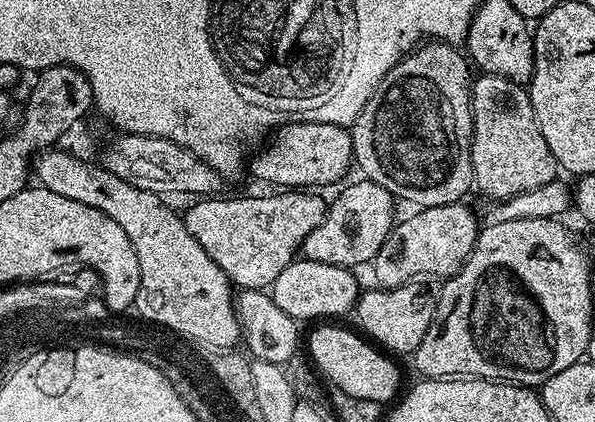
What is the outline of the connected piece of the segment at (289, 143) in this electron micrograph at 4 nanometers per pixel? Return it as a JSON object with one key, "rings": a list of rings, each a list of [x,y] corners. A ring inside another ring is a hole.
{"rings":[[[298,121],[289,123],[280,126],[266,144],[268,147],[259,152],[252,163],[250,160],[249,171],[251,167],[261,182],[272,183],[275,187],[327,187],[338,179],[348,178],[347,170],[352,170],[355,157],[348,128]]]}

